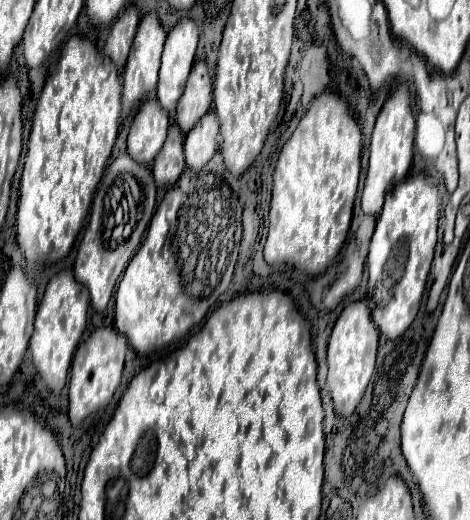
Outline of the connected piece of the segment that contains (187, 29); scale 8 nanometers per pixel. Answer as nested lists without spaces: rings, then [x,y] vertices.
[[[182,18],[168,32],[162,54],[160,78],[156,86],[158,102],[166,112],[176,108],[178,98],[184,92],[190,68],[194,64],[196,44],[198,44],[198,28],[190,18]]]

